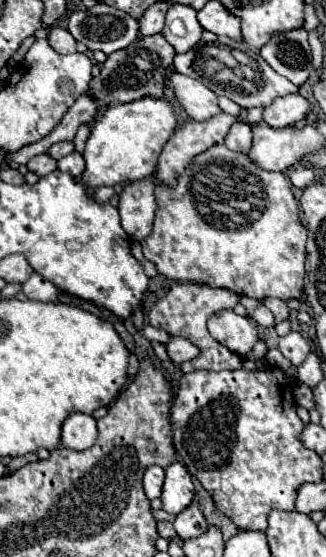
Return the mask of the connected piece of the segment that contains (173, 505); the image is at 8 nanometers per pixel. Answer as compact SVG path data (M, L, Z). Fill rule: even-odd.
M181 463L169 465L165 469L165 483L161 493L163 509L171 515L177 515L193 503L193 497L195 497L195 485L187 469Z

